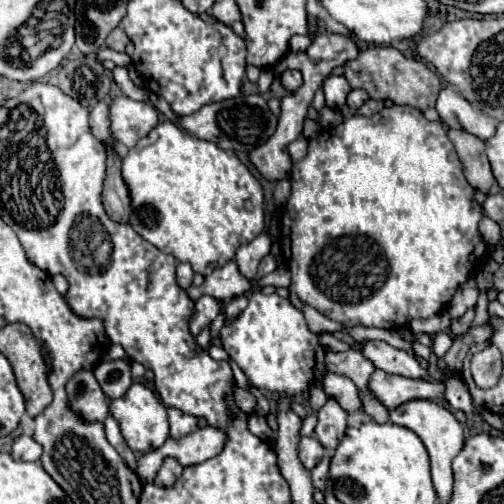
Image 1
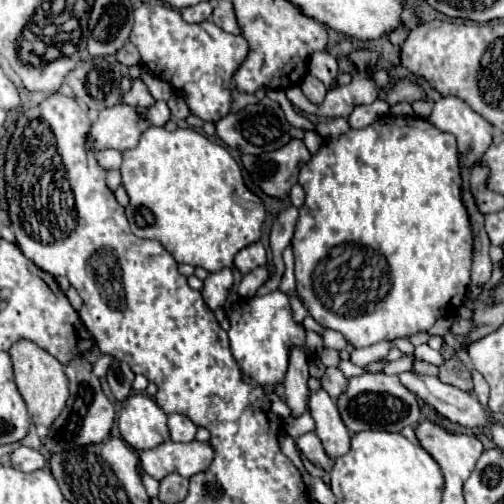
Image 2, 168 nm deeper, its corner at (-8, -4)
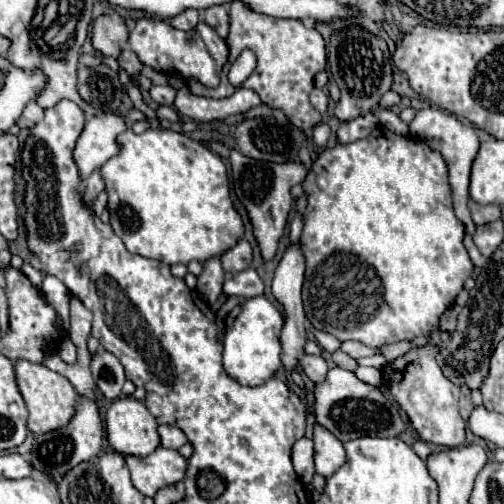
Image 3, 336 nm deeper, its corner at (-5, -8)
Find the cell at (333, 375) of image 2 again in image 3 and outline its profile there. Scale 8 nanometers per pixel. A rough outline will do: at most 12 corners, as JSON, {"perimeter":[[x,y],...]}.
{"perimeter":[[303,354],[299,368],[311,382],[323,382],[327,362],[323,356]]}

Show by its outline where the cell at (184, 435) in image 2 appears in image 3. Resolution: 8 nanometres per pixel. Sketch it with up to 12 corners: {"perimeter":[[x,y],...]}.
{"perimeter":[[159,426],[163,448],[181,448],[187,444],[177,426]]}

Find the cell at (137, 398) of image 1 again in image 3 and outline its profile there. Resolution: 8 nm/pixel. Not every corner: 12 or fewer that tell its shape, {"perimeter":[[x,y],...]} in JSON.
{"perimeter":[[117,398],[105,414],[109,446],[149,456],[157,422],[143,402]]}

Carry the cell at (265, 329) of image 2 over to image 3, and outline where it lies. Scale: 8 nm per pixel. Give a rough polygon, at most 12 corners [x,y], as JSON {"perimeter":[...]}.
{"perimeter":[[265,296],[225,318],[225,372],[259,386],[281,366],[283,316]]}

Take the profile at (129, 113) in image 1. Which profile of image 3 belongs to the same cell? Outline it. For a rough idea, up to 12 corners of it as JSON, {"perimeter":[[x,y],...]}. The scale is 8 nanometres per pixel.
{"perimeter":[[99,114],[73,150],[81,180],[119,152],[125,120]]}

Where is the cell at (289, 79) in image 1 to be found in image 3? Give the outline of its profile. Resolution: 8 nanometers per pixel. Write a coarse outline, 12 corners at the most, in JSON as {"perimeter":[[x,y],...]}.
{"perimeter":[[325,90],[311,92],[311,106],[321,114],[327,112],[329,96]]}

